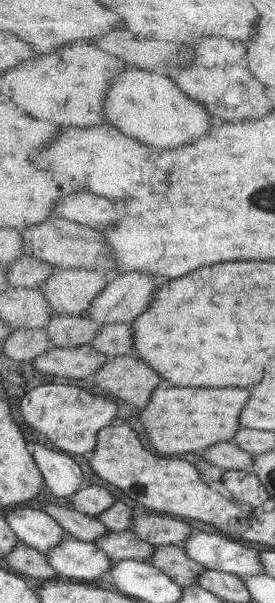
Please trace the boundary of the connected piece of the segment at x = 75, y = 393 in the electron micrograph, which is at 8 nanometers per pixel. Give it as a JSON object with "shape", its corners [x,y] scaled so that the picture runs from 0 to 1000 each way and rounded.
{"shape":[[[204,632],[131,642],[80,667],[80,690],[95,700],[160,716],[200,740],[247,753],[324,756],[353,743],[360,716],[400,706],[429,687],[429,670],[389,658],[327,653],[258,632]]]}

